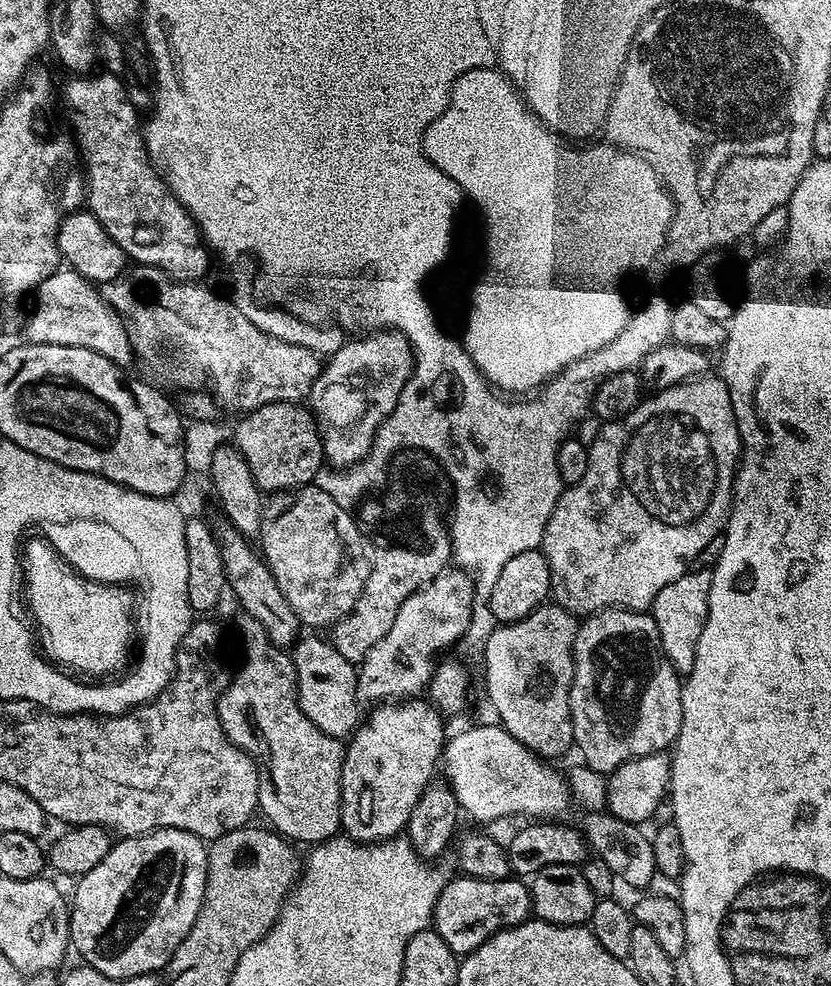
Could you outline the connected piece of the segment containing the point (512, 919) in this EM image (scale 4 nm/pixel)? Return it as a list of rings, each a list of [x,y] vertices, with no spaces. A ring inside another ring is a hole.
[[[463,874],[457,880],[449,879],[438,894],[436,905],[432,911],[431,927],[463,958],[469,952],[478,950],[494,934],[503,932],[505,928],[513,928],[523,924],[533,915],[532,894],[529,885],[520,878],[507,878],[498,881],[484,881]]]

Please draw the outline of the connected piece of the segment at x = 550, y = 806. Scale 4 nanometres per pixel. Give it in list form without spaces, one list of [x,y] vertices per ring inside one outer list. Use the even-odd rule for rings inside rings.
[[[474,724],[474,727],[460,731],[458,734],[449,737],[449,740],[445,743],[444,751],[442,753],[442,770],[444,768],[446,772],[446,782],[455,794],[458,805],[464,814],[468,814],[478,822],[492,822],[498,818],[502,818],[508,814],[512,816],[528,816],[524,818],[533,818],[536,820],[558,820],[568,808],[568,800],[570,801],[570,789],[567,779],[550,765],[551,763],[545,762],[541,757],[532,752],[528,747],[522,746],[520,742],[509,732],[504,729],[503,725],[497,724]]]

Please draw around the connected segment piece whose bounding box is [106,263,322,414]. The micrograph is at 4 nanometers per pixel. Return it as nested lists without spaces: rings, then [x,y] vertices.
[[[133,263],[120,273],[117,280],[107,285],[106,299],[119,312],[128,328],[135,359],[138,364],[140,360],[144,367],[143,375],[165,389],[192,390],[197,387],[196,380],[208,380],[207,387],[217,405],[224,407],[225,404],[233,408],[236,414],[252,412],[267,404],[303,401],[320,376],[321,357],[303,346],[291,345],[290,342],[263,333],[232,304],[227,295],[219,296],[202,285],[200,282],[173,280],[160,268],[137,263]]]

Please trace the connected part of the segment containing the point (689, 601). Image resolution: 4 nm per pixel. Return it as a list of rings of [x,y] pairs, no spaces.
[[[697,567],[682,574],[682,578],[674,578],[670,586],[658,590],[658,598],[654,598],[650,614],[658,626],[658,638],[666,658],[674,665],[677,672],[686,674],[694,666],[694,654],[698,650],[698,638],[704,629],[708,617],[708,599],[712,574],[707,568]]]

